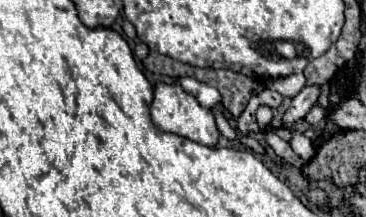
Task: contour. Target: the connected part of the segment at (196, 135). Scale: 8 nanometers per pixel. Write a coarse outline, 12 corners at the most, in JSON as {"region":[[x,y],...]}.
{"region":[[157,82],[151,120],[159,130],[217,144],[213,112],[179,84]]}

